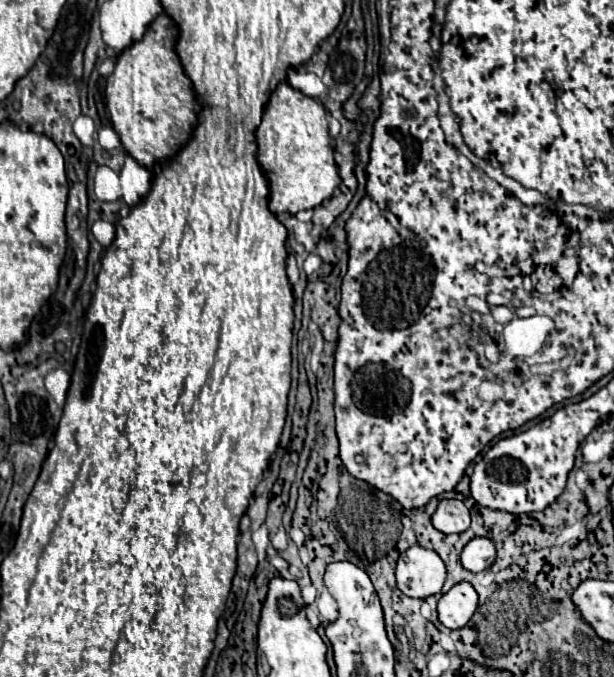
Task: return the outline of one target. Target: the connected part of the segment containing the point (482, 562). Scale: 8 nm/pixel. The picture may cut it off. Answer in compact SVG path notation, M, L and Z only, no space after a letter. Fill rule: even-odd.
M476 537L464 547L460 559L462 559L462 567L464 569L468 569L472 573L480 573L480 571L484 571L484 569L494 565L496 549L494 549L490 539Z

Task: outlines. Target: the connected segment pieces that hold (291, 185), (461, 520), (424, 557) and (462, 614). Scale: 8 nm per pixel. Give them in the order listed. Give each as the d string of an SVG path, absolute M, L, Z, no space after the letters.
M280 83L268 103L270 107L266 107L256 135L258 161L270 179L270 211L296 215L298 211L314 209L330 199L340 185L326 109L288 83Z
M442 499L432 515L432 525L444 535L460 535L470 527L470 511L458 499Z
M410 547L398 559L396 567L398 589L414 599L426 599L442 591L446 583L446 567L436 551Z
M458 583L438 601L438 619L448 629L462 629L478 607L478 593L470 583Z

